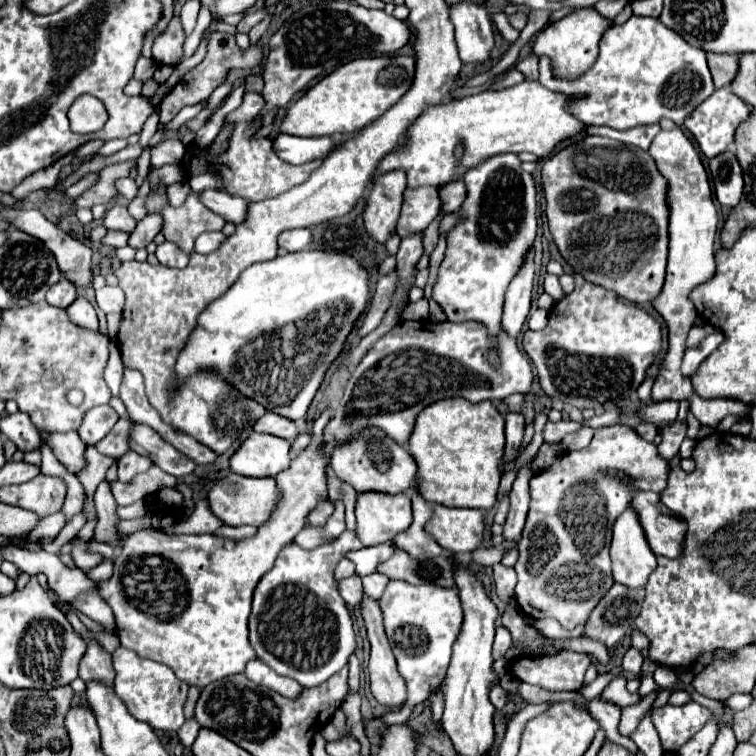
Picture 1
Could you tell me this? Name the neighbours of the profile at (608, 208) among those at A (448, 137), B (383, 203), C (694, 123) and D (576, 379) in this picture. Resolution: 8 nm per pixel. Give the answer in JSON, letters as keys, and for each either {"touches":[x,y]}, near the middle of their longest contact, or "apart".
{"A":{"touches":[573,139]},"B":"apart","C":"apart","D":{"touches":[605,288]}}

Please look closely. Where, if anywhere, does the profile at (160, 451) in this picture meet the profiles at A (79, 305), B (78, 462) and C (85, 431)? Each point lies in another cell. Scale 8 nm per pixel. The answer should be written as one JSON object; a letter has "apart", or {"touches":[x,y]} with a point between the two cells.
{"A":"apart","B":"apart","C":"apart"}

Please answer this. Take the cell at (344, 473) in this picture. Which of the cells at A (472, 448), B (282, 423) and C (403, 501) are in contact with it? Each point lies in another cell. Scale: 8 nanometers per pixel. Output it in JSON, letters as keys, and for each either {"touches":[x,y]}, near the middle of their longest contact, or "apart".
{"A":{"touches":[416,464]},"B":"apart","C":{"touches":[384,493]}}

